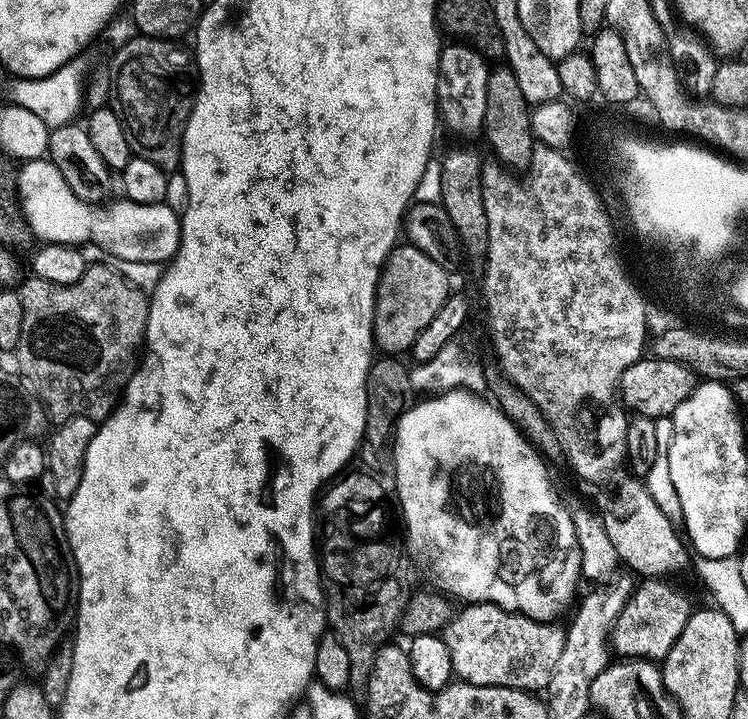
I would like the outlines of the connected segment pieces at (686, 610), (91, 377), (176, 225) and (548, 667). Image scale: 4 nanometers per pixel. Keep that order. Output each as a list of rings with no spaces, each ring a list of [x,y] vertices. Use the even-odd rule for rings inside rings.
[[[644,578],[639,583],[636,589],[631,589],[627,602],[614,622],[610,648],[620,658],[660,662],[668,655],[674,642],[678,642],[678,634],[686,630],[686,622],[692,617],[694,608],[667,579]]]
[[[104,262],[89,266],[82,278],[73,284],[28,278],[19,285],[18,291],[22,298],[22,338],[14,359],[20,363],[19,375],[31,386],[57,425],[78,416],[90,418],[97,424],[103,423],[136,373],[145,347],[149,297]]]
[[[41,158],[39,160],[29,160],[21,163],[18,168],[18,175],[16,177],[16,190],[20,193],[20,209],[24,212],[24,221],[28,224],[28,228],[32,231],[33,237],[37,241],[45,244],[75,244],[77,246],[83,246],[85,244],[93,244],[100,248],[101,253],[107,254],[109,257],[117,256],[122,258],[126,262],[154,262],[161,266],[167,265],[171,260],[172,255],[178,250],[180,245],[180,216],[172,208],[167,208],[167,203],[158,203],[150,205],[140,205],[138,202],[134,202],[127,198],[119,198],[120,200],[112,200],[109,204],[107,202],[88,203],[83,200],[70,188],[66,182],[66,178],[58,170],[58,166],[52,164],[48,158]]]
[[[472,602],[452,616],[442,635],[450,650],[453,673],[463,683],[544,690],[562,655],[565,629],[560,626],[556,622],[531,620],[519,612],[506,612],[496,604]]]

